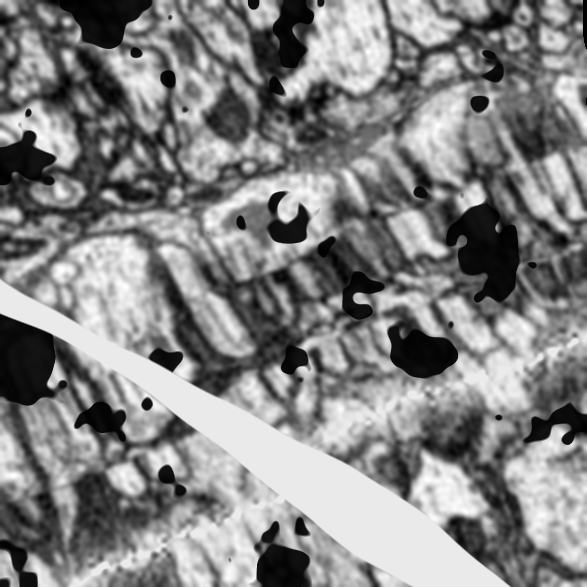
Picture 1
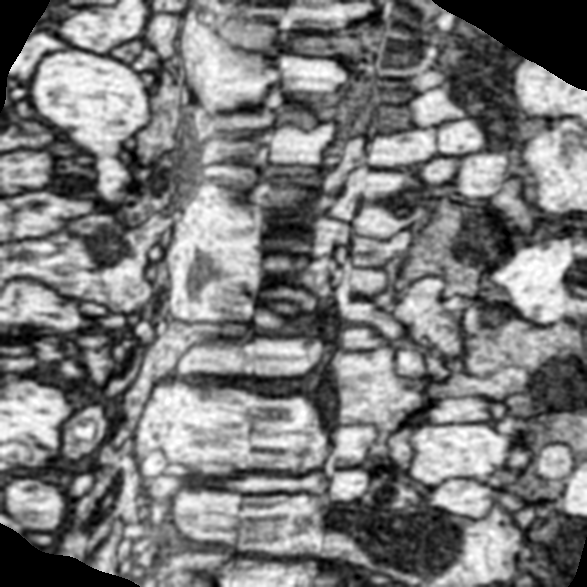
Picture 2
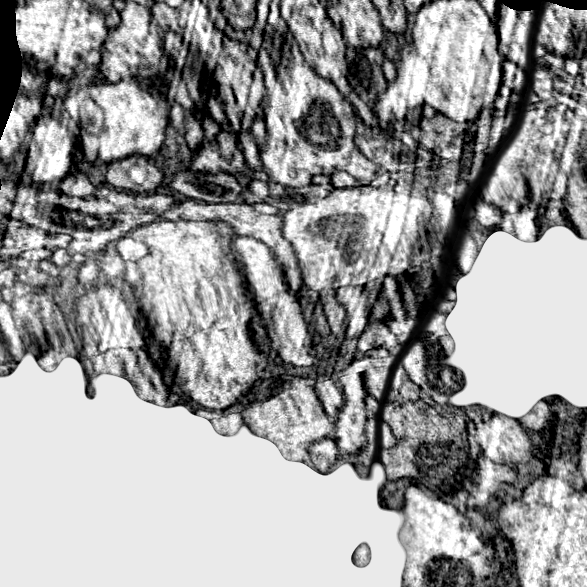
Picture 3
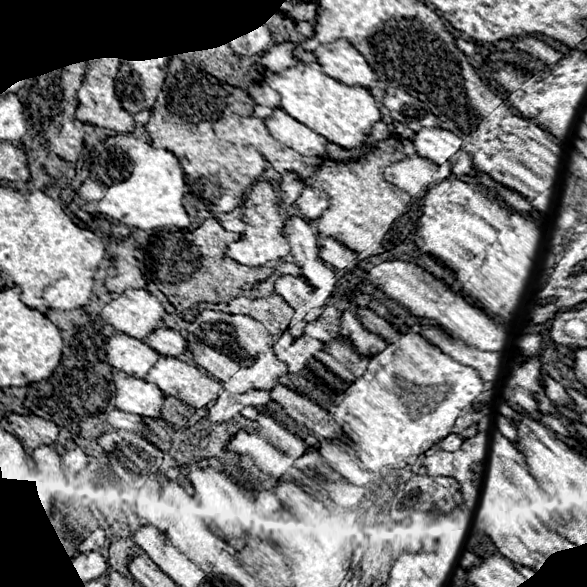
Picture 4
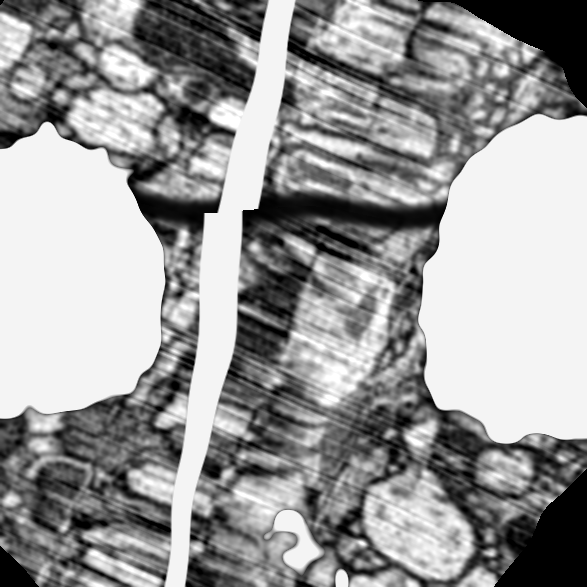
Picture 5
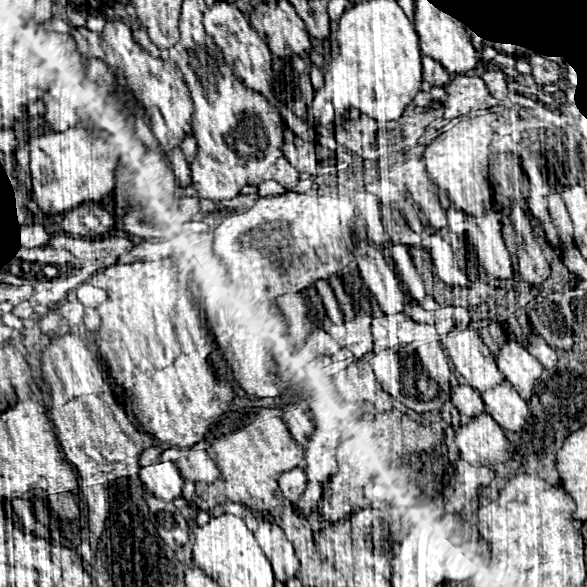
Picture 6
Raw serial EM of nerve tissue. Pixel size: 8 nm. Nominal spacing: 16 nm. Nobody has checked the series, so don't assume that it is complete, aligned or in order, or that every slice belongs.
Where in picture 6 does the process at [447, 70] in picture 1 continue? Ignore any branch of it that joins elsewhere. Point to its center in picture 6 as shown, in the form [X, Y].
[466, 92]

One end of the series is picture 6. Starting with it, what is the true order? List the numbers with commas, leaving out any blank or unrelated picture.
6, 3, 4, 1, 2, 5

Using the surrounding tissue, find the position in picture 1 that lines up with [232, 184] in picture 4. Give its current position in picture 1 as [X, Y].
[368, 465]

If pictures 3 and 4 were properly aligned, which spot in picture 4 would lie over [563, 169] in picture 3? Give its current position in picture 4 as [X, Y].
[252, 579]

